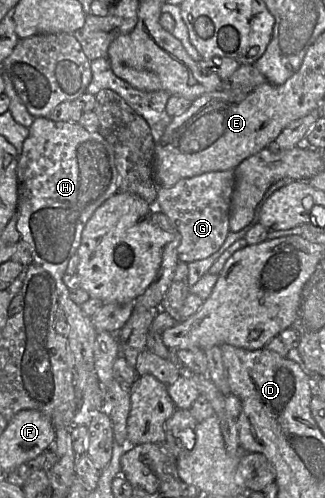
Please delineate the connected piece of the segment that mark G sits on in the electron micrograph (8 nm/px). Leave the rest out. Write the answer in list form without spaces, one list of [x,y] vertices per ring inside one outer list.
[[[226,170],[181,179],[172,187],[159,187],[154,207],[167,215],[181,235],[177,250],[180,262],[191,263],[205,259],[220,249],[230,232],[234,185],[234,170]]]

